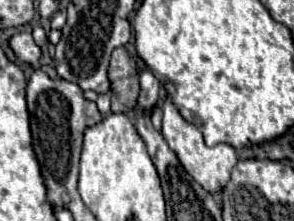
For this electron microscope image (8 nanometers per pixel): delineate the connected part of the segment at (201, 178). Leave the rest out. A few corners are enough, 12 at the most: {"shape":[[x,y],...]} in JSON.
{"shape":[[171,98],[161,133],[181,166],[215,194],[239,162],[233,146],[205,146]]}

